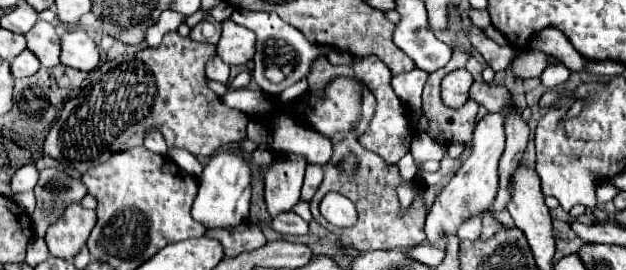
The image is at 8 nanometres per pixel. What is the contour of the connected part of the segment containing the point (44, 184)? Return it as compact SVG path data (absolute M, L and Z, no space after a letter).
M45 168L41 170L35 196L37 208L31 214L33 228L37 236L45 236L45 230L63 214L69 204L81 202L87 194L87 188L81 180L71 178L67 172L59 168Z

